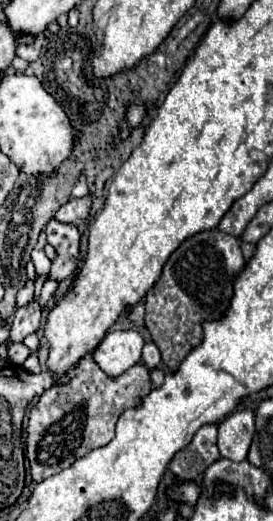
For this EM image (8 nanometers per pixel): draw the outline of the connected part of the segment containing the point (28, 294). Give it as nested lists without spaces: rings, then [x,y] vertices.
[[[32,279],[32,281],[28,281],[20,291],[18,291],[18,299],[16,299],[16,303],[18,303],[18,307],[22,307],[22,305],[26,305],[32,297],[34,297],[34,285],[36,285],[36,279]]]

